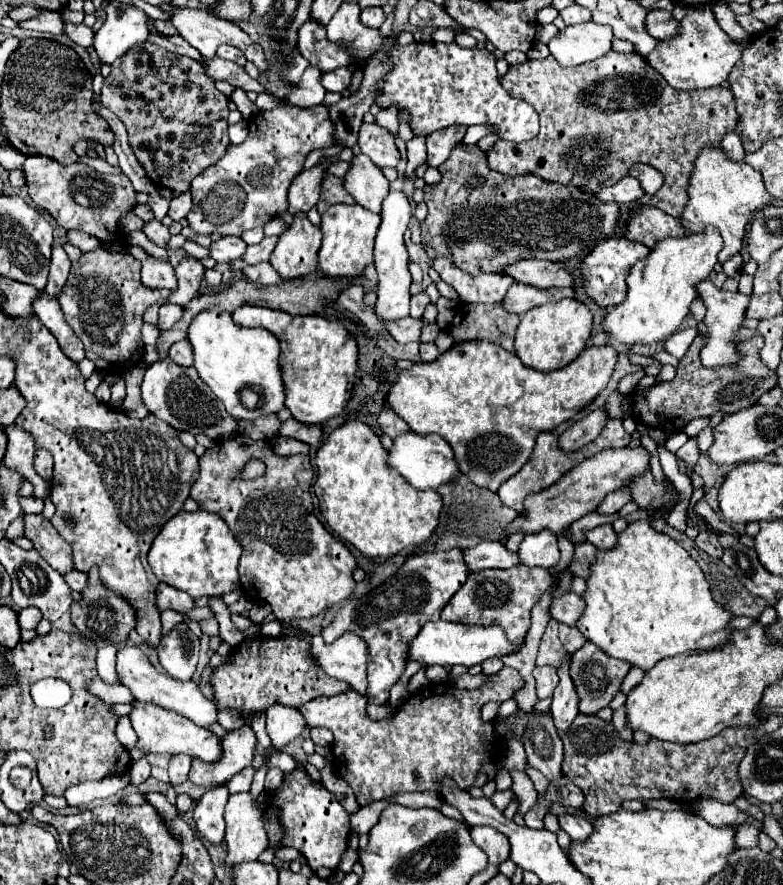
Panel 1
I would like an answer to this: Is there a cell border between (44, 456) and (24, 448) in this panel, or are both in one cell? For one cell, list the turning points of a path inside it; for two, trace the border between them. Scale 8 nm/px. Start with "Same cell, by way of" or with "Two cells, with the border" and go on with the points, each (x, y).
Two cells, with the border (37, 448), (34, 457), (34, 469), (36, 470), (36, 473), (40, 475), (40, 477), (43, 477), (47, 482), (50, 483)

